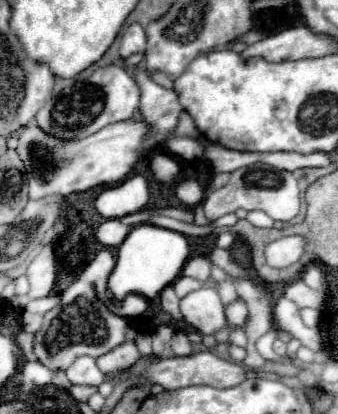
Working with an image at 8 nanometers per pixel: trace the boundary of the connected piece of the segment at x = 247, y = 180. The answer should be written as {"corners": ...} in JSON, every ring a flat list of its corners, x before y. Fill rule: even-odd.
{"corners":[[250,165,250,167,240,167,230,173,230,183,222,189,212,191,206,201,204,201,204,215,212,223,218,217,226,213,234,213,236,209,258,209,268,213,276,221,290,221,298,215,300,211,300,189,298,181,290,171,278,171,272,169,270,165]]}

